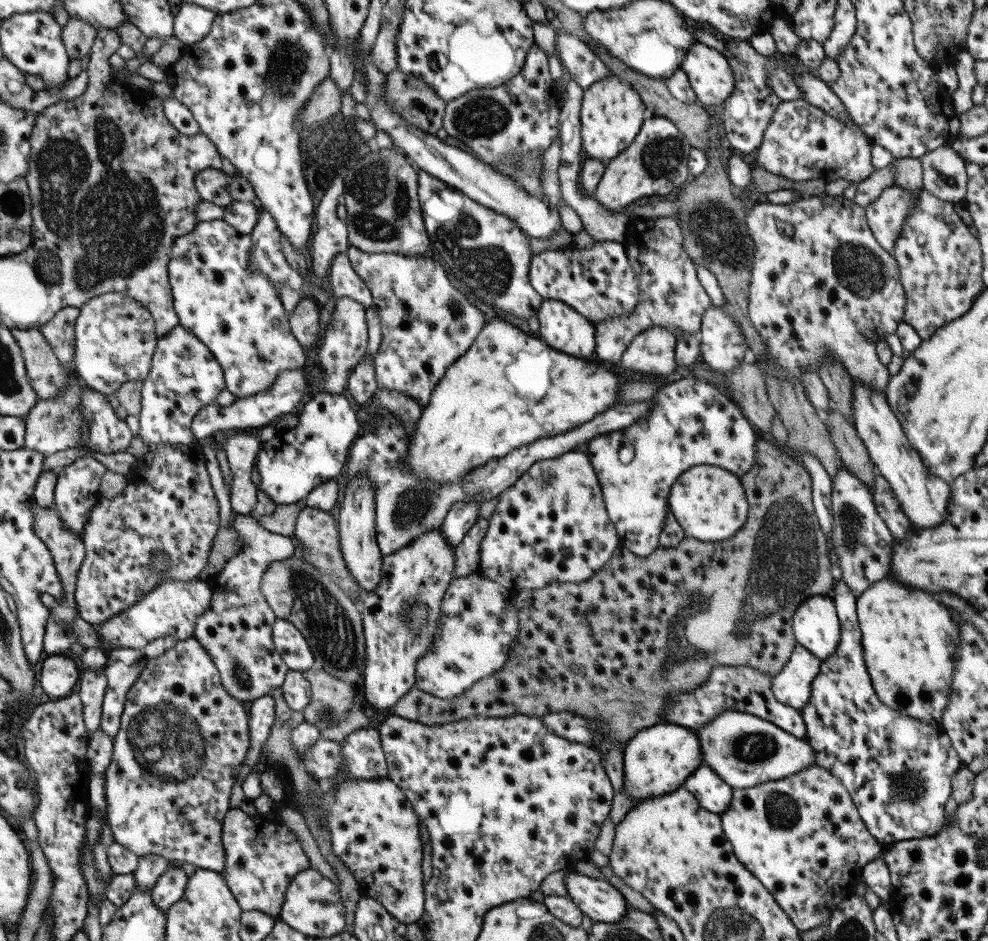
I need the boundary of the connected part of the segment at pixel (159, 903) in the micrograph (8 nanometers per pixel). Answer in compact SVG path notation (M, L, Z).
M181 868L166 870L150 888L150 897L154 901L154 905L163 912L166 912L166 909L173 902L177 902L177 899L181 898L186 880L187 876Z

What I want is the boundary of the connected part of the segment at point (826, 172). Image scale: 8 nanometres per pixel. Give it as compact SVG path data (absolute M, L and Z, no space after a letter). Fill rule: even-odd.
M803 98L779 101L764 130L755 162L767 172L793 182L813 178L821 178L826 183L839 178L859 182L874 171L870 163L870 144L855 123L841 122Z

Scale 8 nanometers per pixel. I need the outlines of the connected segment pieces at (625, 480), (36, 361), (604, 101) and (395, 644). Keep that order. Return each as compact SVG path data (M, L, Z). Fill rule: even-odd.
M693 373L673 376L651 400L652 409L645 420L637 420L625 429L598 434L581 447L598 478L603 505L609 521L615 527L619 544L637 557L649 556L656 550L661 527L665 525L665 512L669 508L669 490L679 474L690 466L713 465L740 477L753 466L758 435L722 388L703 378L694 377ZM623 446L631 450L631 460L626 464L619 461L619 450L623 450Z
M15 329L14 337L23 346L27 358L26 374L39 400L56 397L68 384L68 372L63 370L43 335L37 329Z
M611 76L582 89L580 102L580 138L583 158L602 160L607 164L635 139L643 122L644 104L637 91L623 84L617 76Z
M441 528L431 529L427 533L422 534L419 538L412 540L403 549L387 555L387 557L381 558L381 572L380 579L377 588L374 588L371 592L361 592L359 594L358 609L360 611L360 618L362 621L362 633L364 636L364 667L362 670L362 685L361 693L366 703L371 704L375 708L391 708L399 698L401 698L409 689L413 688L415 682L415 661L427 650L427 647L431 646L433 640L433 634L437 633L437 626L439 626L439 603L441 602L443 593L452 578L451 571L455 566L455 555L453 555L453 547L447 545L444 536L441 534Z

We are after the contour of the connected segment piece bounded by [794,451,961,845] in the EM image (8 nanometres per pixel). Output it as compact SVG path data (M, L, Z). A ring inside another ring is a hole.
M797 451L794 455L797 460L799 460L802 465L806 468L808 475L810 476L810 490L812 498L812 508L814 509L815 518L820 525L821 530L825 534L826 538L826 553L827 558L830 560L830 566L834 574L834 586L830 591L830 595L833 599L833 604L836 610L836 616L839 620L839 642L835 647L835 652L828 656L826 659L822 660L822 664L819 667L819 672L813 677L810 684L810 693L806 705L800 710L800 715L802 721L804 722L804 727L806 730L806 743L813 749L815 753L815 766L820 766L825 770L828 770L832 775L835 775L839 782L845 787L851 800L855 803L855 808L857 809L860 819L863 821L867 832L875 838L875 840L882 844L891 844L895 841L909 840L909 839L920 839L923 837L930 837L934 835L941 827L943 823L947 823L946 812L944 811L945 801L951 794L951 786L949 785L949 780L951 776L955 773L957 769L961 767L961 762L959 760L958 752L951 746L951 741L949 737L940 729L935 726L929 726L928 724L923 724L914 718L909 718L904 714L899 714L894 710L891 710L888 706L885 706L875 694L873 687L870 683L870 678L867 672L867 667L864 663L862 646L860 641L860 630L858 627L858 622L856 620L856 598L850 593L850 590L844 585L844 582L838 578L838 568L836 568L836 559L833 549L831 549L831 541L828 536L830 535L830 525L831 525L831 482L830 476L825 472L825 469L819 464L817 458L810 455L807 451Z

